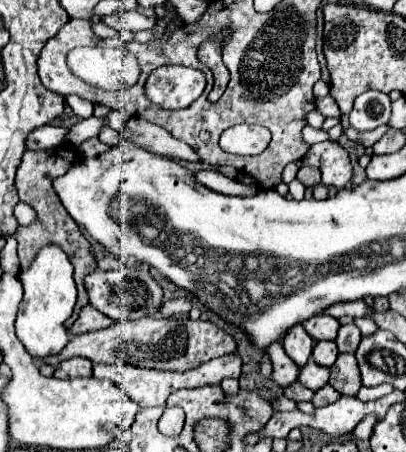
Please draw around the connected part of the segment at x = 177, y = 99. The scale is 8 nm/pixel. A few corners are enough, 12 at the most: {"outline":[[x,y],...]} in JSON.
{"outline":[[164,65],[145,96],[165,110],[191,106],[205,90],[195,68]]}

